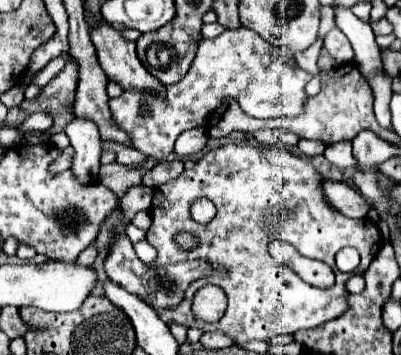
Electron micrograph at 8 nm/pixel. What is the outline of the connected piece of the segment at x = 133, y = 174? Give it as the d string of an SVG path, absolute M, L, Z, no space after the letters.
M148 159L144 169L128 169L122 167L118 163L110 163L110 165L102 165L100 167L100 183L104 183L108 189L112 189L118 197L122 197L130 187L136 187L142 183L142 175L152 169L158 161L156 159Z

